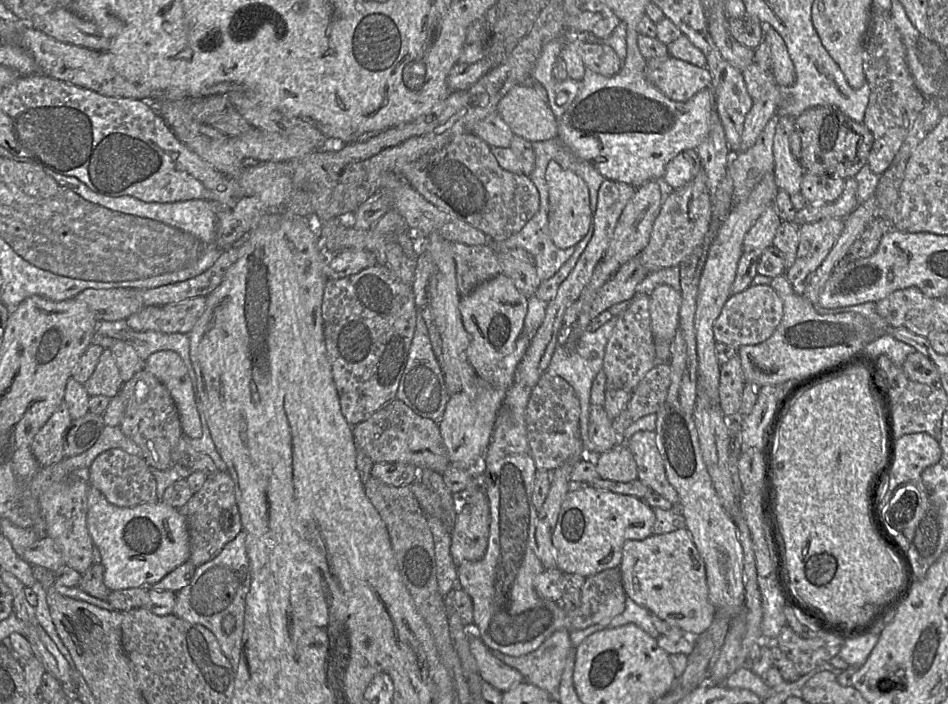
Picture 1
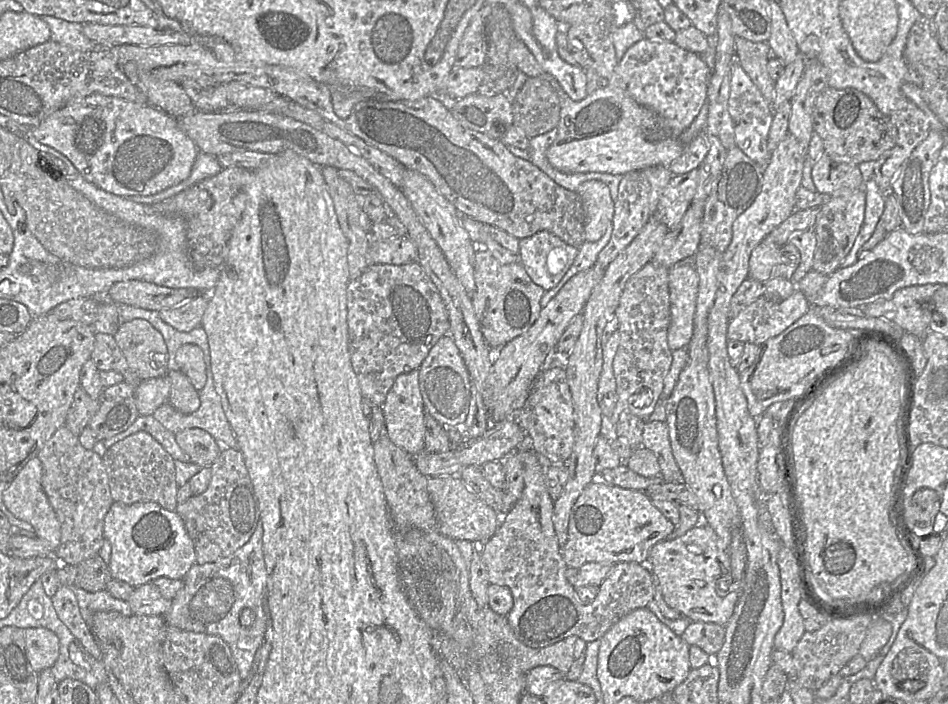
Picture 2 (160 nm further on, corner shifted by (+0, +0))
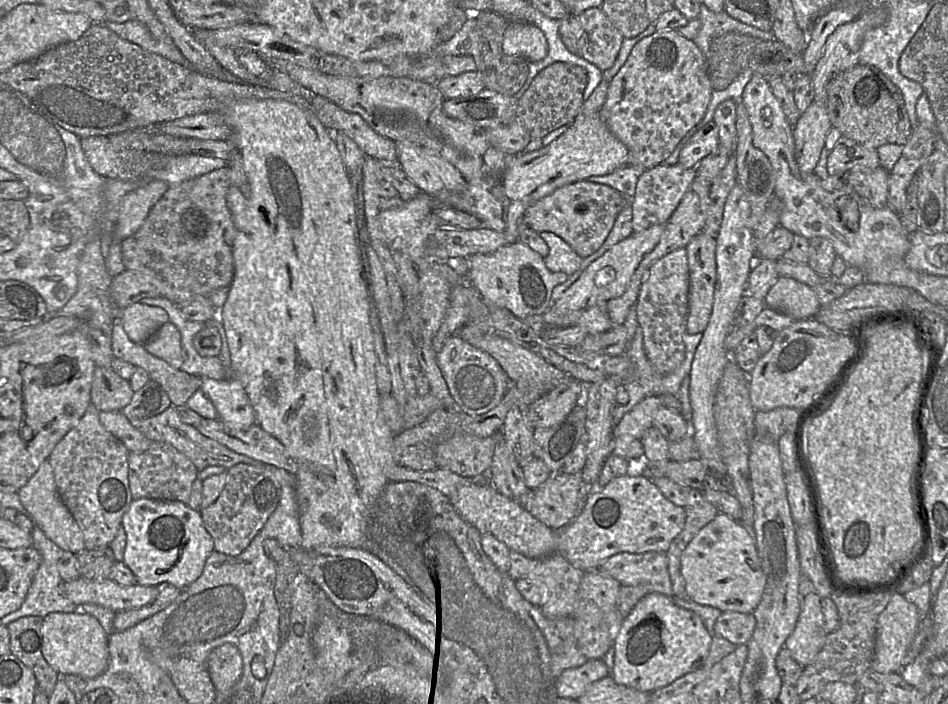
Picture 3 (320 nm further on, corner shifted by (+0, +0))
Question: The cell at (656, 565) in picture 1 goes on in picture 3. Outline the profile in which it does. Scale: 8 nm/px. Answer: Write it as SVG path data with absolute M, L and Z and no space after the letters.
M719 513L688 544L681 555L680 570L685 580L686 597L703 606L710 606L725 612L753 612L760 603L766 577L760 568L755 537L745 525L727 514Z

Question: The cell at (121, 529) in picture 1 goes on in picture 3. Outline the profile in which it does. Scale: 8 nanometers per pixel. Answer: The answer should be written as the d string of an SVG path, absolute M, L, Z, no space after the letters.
M153 499L134 500L123 515L121 527L126 533L126 548L123 562L133 572L136 583L156 587L169 583L184 589L200 577L206 559L214 551L214 542L206 530L200 510L190 508L186 503Z

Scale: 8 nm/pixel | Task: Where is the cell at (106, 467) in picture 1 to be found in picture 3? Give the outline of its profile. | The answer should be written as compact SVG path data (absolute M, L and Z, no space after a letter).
M152 441L145 451L130 452L128 463L129 487L134 500L145 498L187 504L199 470L187 456L173 446L162 441Z

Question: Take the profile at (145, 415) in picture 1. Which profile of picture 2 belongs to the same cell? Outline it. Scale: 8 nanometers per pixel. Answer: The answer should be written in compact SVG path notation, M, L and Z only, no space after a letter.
M168 368L165 376L170 382L168 403L183 414L191 414L200 406L198 391L181 371Z

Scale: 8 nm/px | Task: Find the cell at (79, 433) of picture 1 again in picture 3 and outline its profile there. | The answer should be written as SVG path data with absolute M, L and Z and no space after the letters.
M150 380L134 393L131 402L122 409L122 412L132 423L156 416L171 406L171 400L164 388Z

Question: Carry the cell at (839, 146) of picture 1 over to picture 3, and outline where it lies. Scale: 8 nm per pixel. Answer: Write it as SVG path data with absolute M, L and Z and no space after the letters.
M857 64L830 80L825 107L832 128L867 147L878 149L889 143L904 145L913 130L899 88L878 69L866 65Z

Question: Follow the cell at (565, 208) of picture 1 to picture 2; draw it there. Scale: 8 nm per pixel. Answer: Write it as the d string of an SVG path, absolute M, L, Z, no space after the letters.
M598 180L584 181L577 188L585 213L585 241L595 242L612 226L614 202L609 188Z

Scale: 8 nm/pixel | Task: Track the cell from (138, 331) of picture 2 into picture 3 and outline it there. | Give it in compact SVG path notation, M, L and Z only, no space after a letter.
M170 322L162 325L144 343L144 347L150 354L164 360L176 369L181 367L185 359L185 352L181 345L181 334L178 328Z

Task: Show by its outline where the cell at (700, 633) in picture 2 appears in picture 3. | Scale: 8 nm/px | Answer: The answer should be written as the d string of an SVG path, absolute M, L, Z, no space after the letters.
M725 612L716 620L713 632L738 646L747 643L755 625L753 612Z

